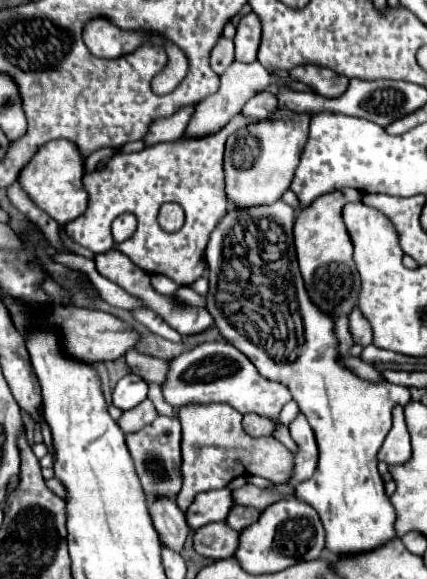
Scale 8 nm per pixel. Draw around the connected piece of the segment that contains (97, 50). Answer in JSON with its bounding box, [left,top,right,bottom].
[83,18,143,58]

